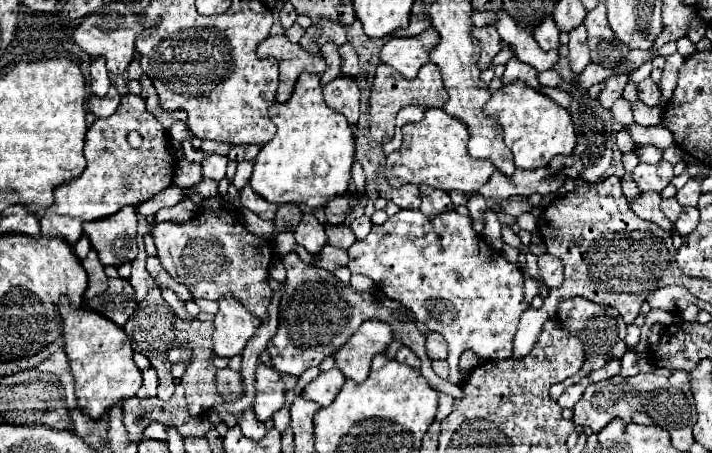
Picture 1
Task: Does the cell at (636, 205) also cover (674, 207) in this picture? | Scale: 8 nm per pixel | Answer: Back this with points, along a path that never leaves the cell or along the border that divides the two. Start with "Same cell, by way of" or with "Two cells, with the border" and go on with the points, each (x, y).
Two cells, with the border (662, 199), (660, 204), (661, 211), (664, 213), (664, 216), (667, 217), (667, 219), (670, 222), (673, 222), (674, 224)

